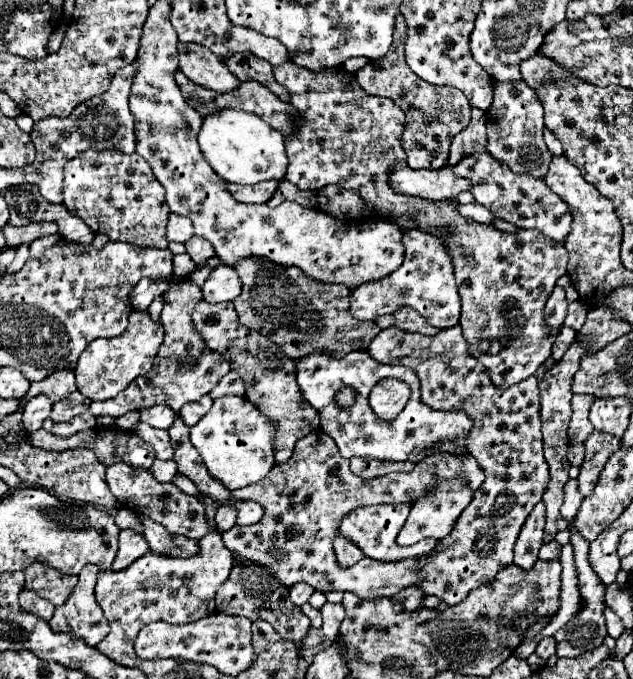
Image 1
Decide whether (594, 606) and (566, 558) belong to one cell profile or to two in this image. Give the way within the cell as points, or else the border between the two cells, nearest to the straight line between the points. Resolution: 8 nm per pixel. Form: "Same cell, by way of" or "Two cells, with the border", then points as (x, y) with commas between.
Two cells, with the border (553, 637), (571, 617), (575, 616), (581, 605), (577, 587), (577, 573), (575, 573), (573, 546), (570, 543)

